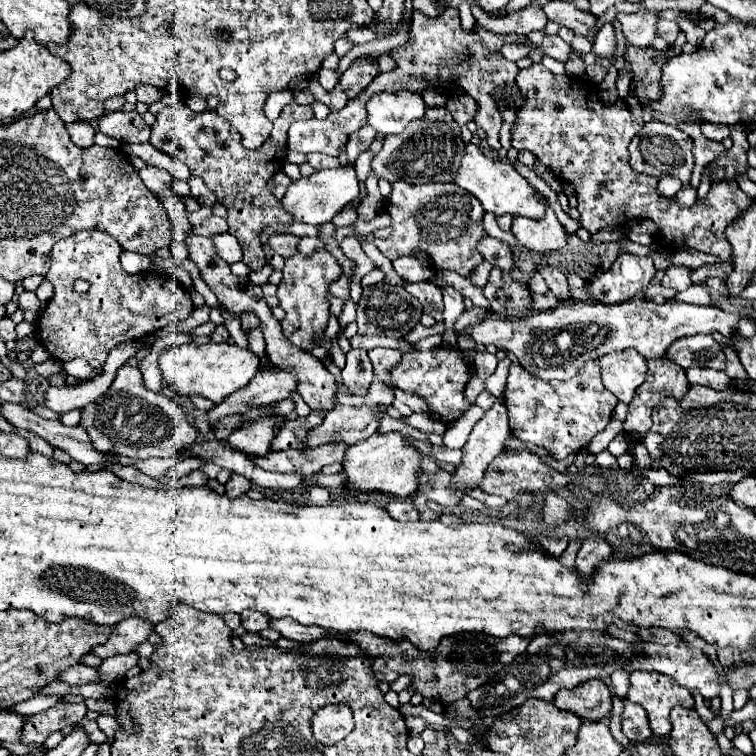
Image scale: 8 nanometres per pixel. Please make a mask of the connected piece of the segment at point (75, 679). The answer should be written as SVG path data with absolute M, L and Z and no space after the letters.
M74 664L66 668L66 672L58 674L60 682L66 684L88 684L88 682L98 682L98 670L84 666L84 664Z

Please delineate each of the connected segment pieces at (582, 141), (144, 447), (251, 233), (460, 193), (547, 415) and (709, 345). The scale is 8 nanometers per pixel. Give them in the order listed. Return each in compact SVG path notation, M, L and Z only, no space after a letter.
M542 64L520 70L516 82L524 94L524 106L518 110L514 122L512 146L530 150L562 182L574 188L582 226L590 234L606 226L626 228L632 220L648 218L656 224L658 244L664 248L692 248L728 260L732 248L724 230L752 204L752 198L748 198L734 180L714 184L706 198L698 198L690 208L682 208L676 198L664 198L656 190L658 178L638 174L630 168L628 144L632 136L640 132L640 124L624 100L604 104L594 84L584 84L566 74L556 76Z
M118 368L114 384L122 384L122 390L110 388L108 394L88 404L82 410L80 426L88 432L94 448L100 452L112 452L134 460L146 460L150 456L176 458L182 450L196 442L198 432L186 420L176 402L172 402L164 394L146 390L140 380L142 376L138 368Z
M176 102L174 106L156 114L156 124L152 126L150 144L160 152L180 160L190 168L190 174L202 178L206 186L216 194L216 198L228 208L228 226L230 232L238 238L244 258L242 262L250 270L260 270L266 266L266 258L260 246L260 232L268 226L292 224L290 214L282 208L280 200L276 200L266 182L284 166L286 162L286 132L292 122L300 118L312 118L312 106L288 104L282 108L278 120L274 122L272 136L256 150L248 150L240 142L240 134L230 128L226 120L222 120L216 112L192 112L186 104Z
M398 180L392 184L392 194L388 200L388 214L392 218L392 234L386 240L374 240L376 248L390 260L400 256L414 256L416 250L424 250L438 270L452 270L460 276L470 276L470 272L484 260L476 250L476 242L486 234L482 230L484 208L456 184L430 182L430 184L408 184Z
M592 360L582 366L576 378L566 382L544 382L528 374L522 366L510 366L504 404L512 436L544 448L556 460L564 460L586 448L590 440L606 428L612 420L618 398L604 388L598 360Z
M696 334L696 336L684 336L682 340L676 340L668 350L666 358L678 364L680 368L712 368L712 370L724 370L726 360L718 346L718 342L712 336Z

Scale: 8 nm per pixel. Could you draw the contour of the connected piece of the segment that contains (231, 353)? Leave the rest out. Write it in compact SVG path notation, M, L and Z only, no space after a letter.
M182 344L170 348L166 354L158 358L158 366L162 370L164 380L172 386L174 392L184 396L204 396L214 404L220 404L232 392L244 388L254 374L260 370L260 358L250 348L240 348L236 344Z

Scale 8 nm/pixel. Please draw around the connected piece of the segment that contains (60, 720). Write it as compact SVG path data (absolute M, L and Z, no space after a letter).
M84 702L80 704L56 704L44 712L26 716L26 724L22 726L22 744L44 744L44 740L66 726L78 724L86 716L88 708Z

